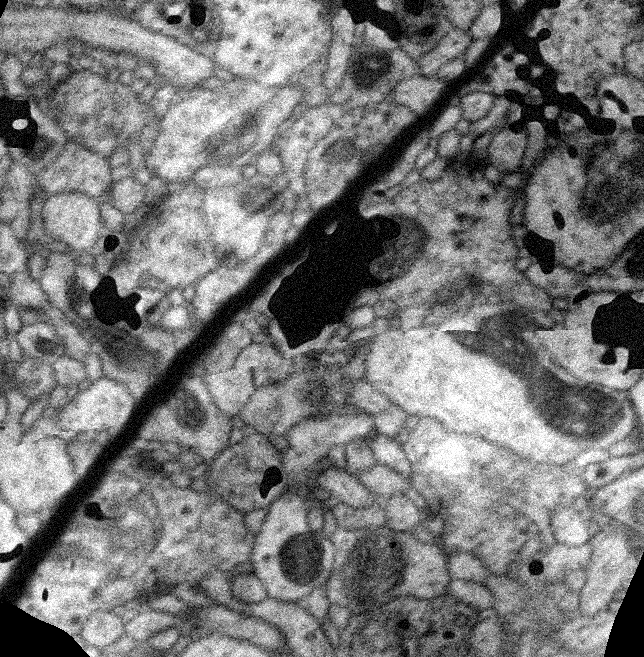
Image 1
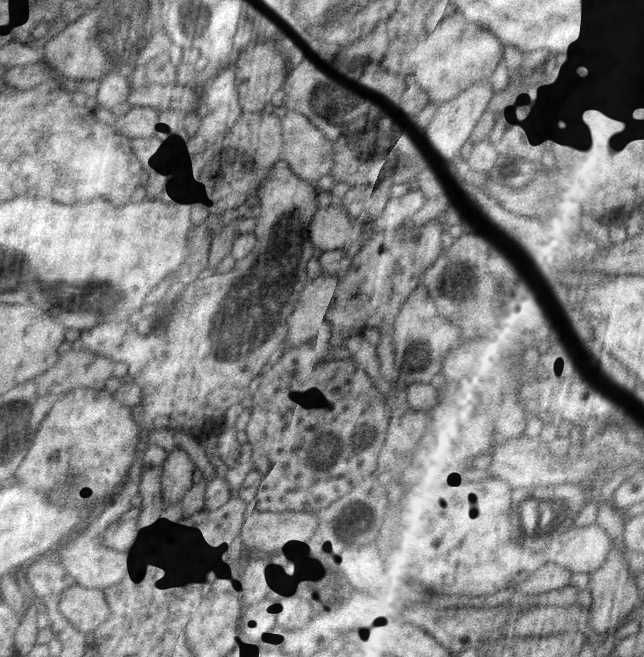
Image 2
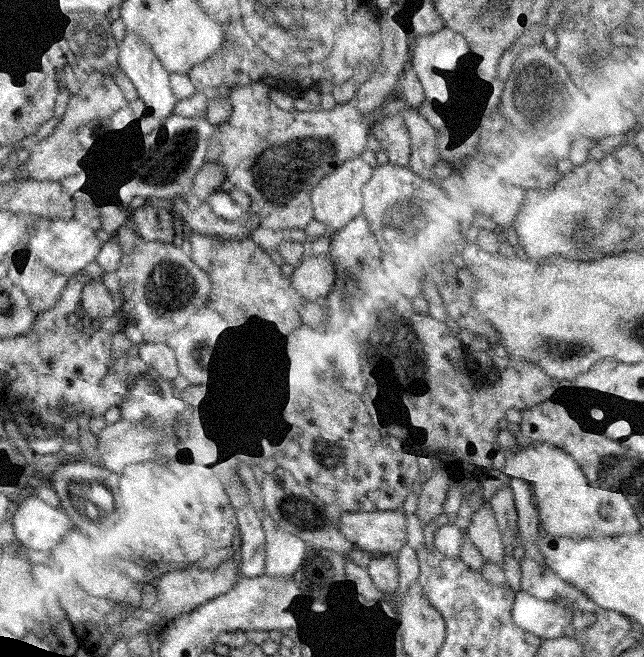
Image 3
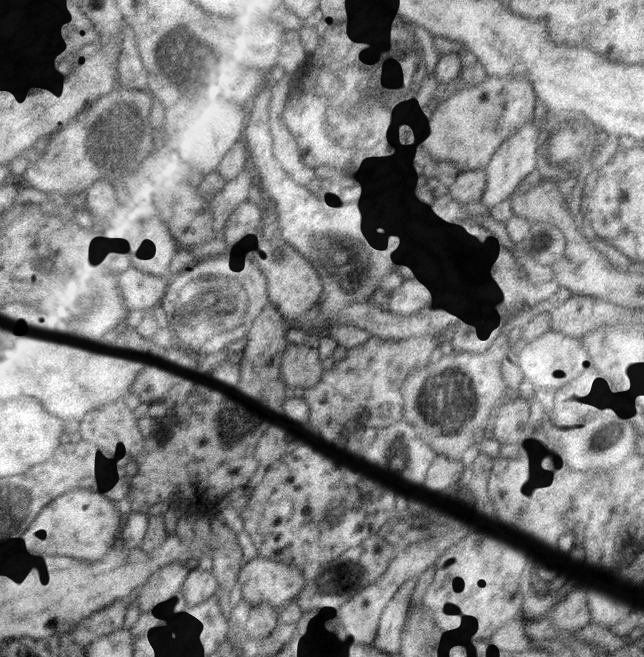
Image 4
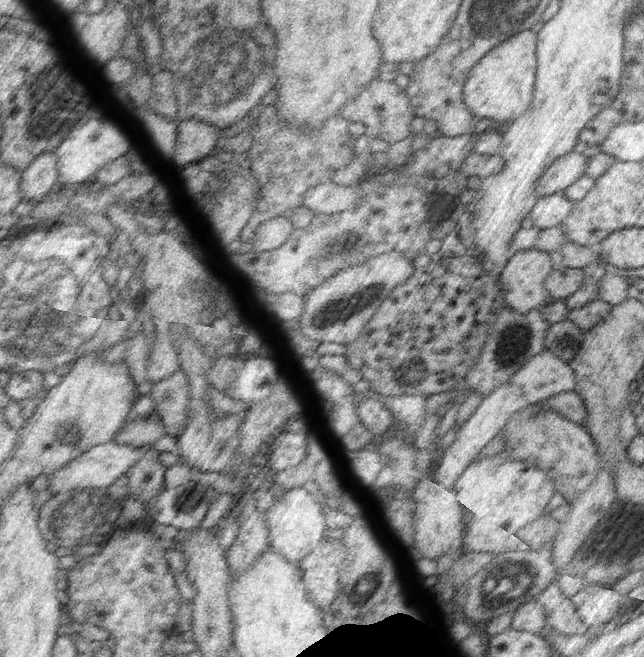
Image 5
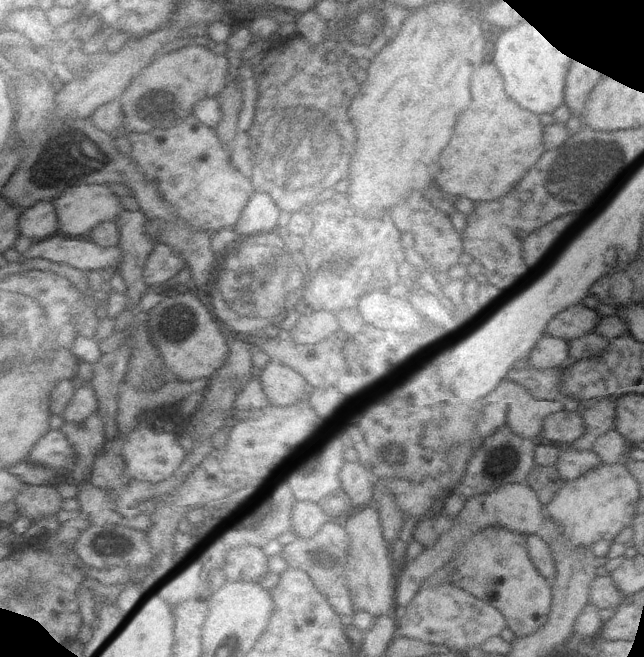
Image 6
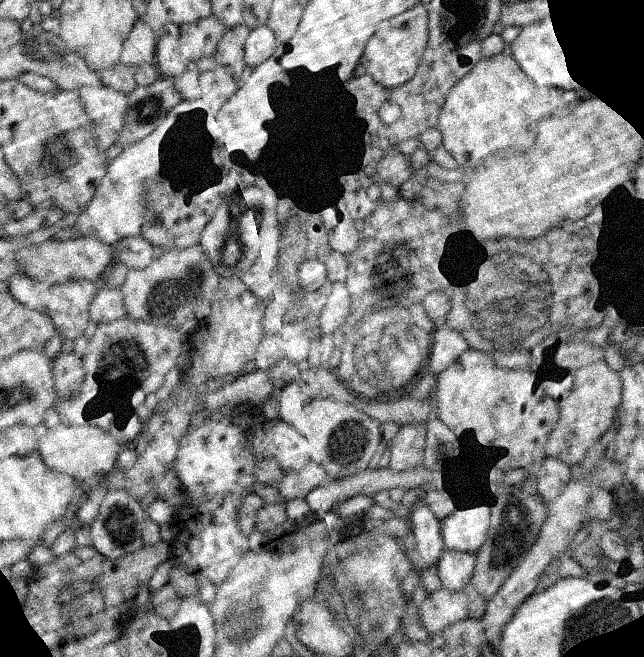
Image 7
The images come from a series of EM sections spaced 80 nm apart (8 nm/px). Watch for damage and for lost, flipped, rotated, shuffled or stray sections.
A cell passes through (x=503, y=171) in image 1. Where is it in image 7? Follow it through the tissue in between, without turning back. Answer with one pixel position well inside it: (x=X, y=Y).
(x=287, y=9)

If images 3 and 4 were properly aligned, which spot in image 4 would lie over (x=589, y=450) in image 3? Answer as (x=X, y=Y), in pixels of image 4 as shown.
(x=39, y=485)

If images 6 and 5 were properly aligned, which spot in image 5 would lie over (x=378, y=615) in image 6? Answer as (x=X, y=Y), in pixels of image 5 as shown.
(x=447, y=535)

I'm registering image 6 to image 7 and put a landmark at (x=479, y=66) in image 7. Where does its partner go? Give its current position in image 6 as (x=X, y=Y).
(x=533, y=154)

